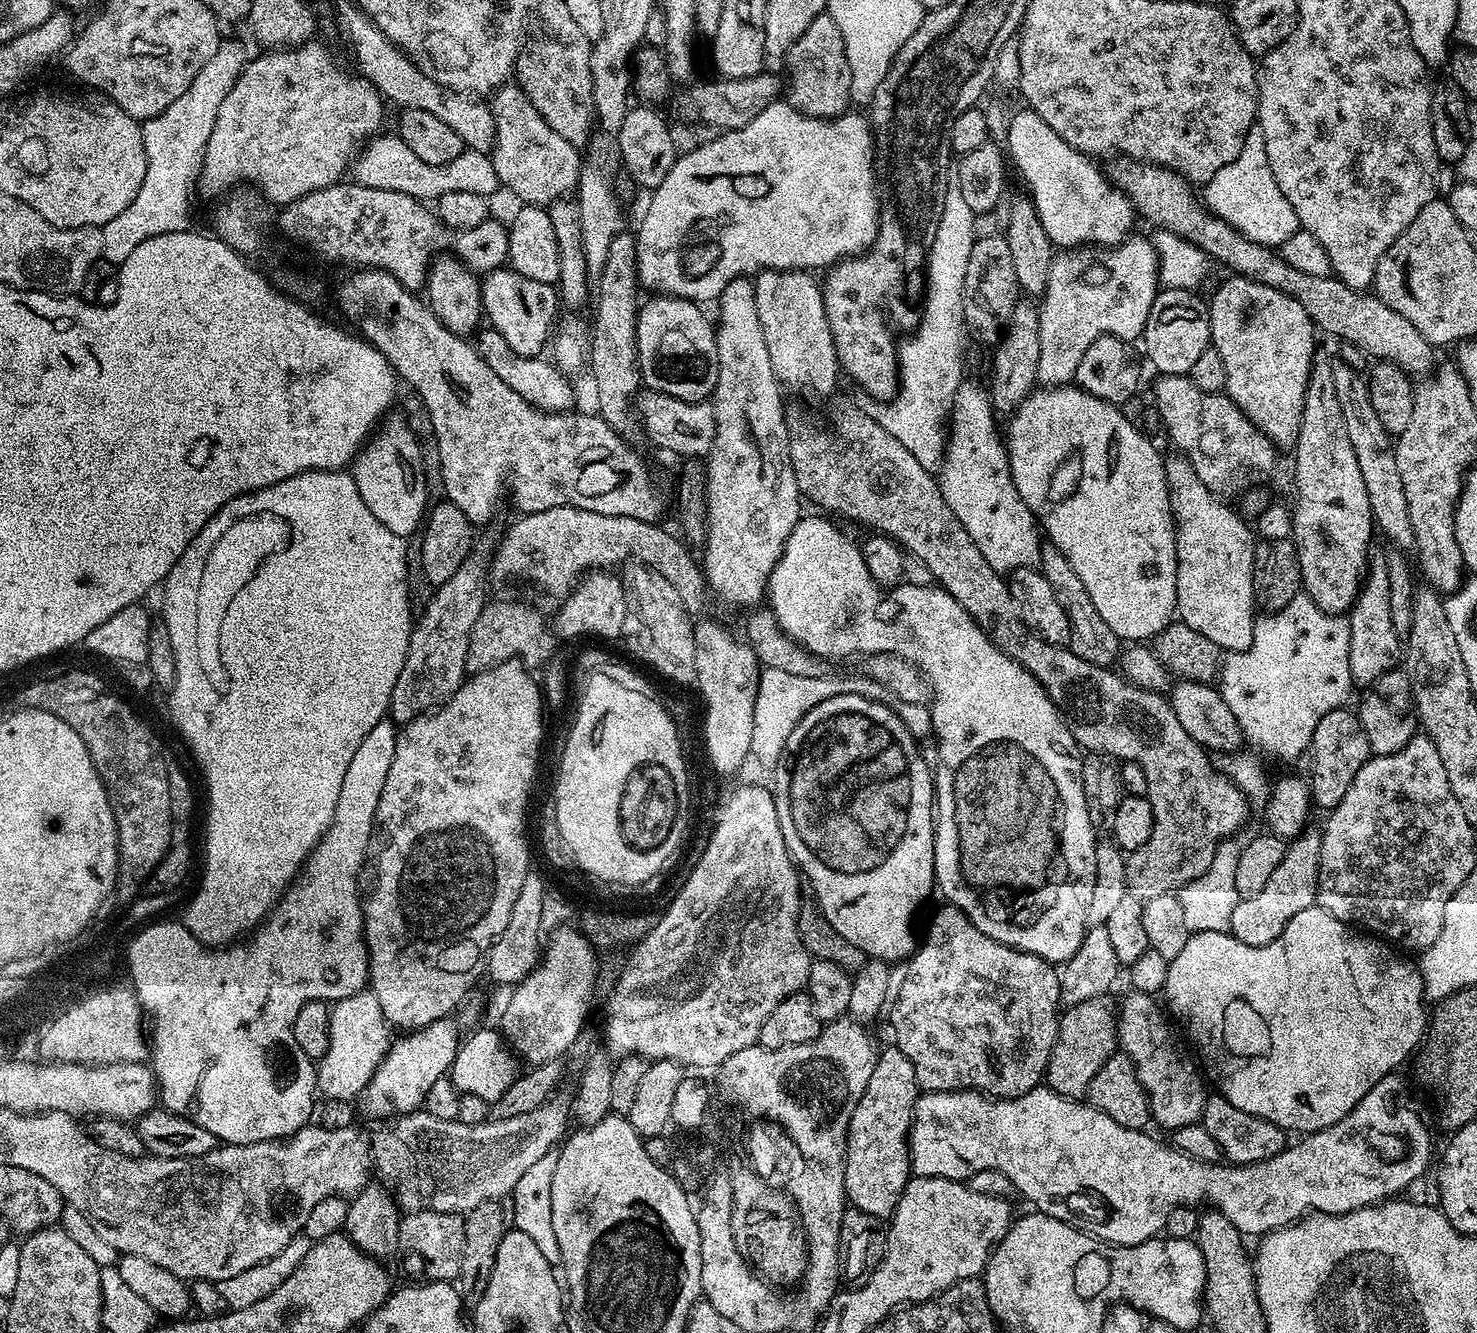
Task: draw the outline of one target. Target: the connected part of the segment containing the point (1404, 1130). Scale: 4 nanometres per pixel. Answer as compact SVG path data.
M1400 1074L1382 1078L1382 1082L1378 1082L1374 1090L1370 1090L1370 1094L1366 1094L1366 1098L1362 1098L1362 1102L1358 1102L1358 1106L1354 1106L1354 1110L1350 1110L1346 1118L1342 1118L1342 1122L1334 1122L1334 1126L1326 1126L1326 1130L1301 1135L1297 1139L1300 1140L1297 1144L1289 1143L1281 1152L1274 1154L1274 1158L1266 1158L1262 1162L1253 1164L1230 1164L1227 1162L1208 1163L1192 1159L1184 1152L1172 1147L1171 1143L1164 1141L1163 1144L1162 1141L1147 1136L1149 1133L1144 1130L1130 1130L1126 1126L1118 1126L1114 1118L1102 1114L1091 1104L1080 1100L1067 1100L1065 1096L1060 1096L1053 1088L1047 1086L1035 1088L1018 1098L1009 1100L997 1100L991 1096L985 1096L983 1092L921 1091L917 1095L912 1115L912 1129L908 1135L908 1153L912 1159L913 1173L917 1176L933 1176L967 1182L976 1172L998 1170L1006 1174L1006 1178L1010 1178L1013 1189L1017 1193L1021 1192L1032 1203L1031 1207L1035 1211L1046 1214L1050 1218L1058 1218L1086 1234L1097 1236L1098 1239L1108 1244L1141 1244L1147 1240L1155 1240L1164 1232L1170 1210L1189 1206L1211 1206L1213 1209L1219 1209L1245 1237L1260 1238L1269 1232L1276 1231L1277 1228L1285 1228L1288 1224L1303 1220L1309 1214L1321 1212L1331 1216L1341 1216L1359 1208L1369 1208L1372 1204L1383 1204L1385 1200L1407 1193L1404 1191L1427 1170L1428 1163L1432 1160L1432 1132L1428 1129L1423 1114L1416 1109L1415 1102L1407 1096L1407 1092L1408 1084L1400 1077Z

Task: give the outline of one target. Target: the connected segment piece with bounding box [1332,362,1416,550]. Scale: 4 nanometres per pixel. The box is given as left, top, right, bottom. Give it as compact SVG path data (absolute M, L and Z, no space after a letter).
M1341 362L1333 363L1334 387L1338 393L1338 403L1342 405L1342 419L1346 422L1346 434L1350 438L1350 446L1354 446L1354 458L1358 458L1358 470L1362 470L1362 482L1366 482L1366 494L1370 498L1370 510L1377 529L1384 531L1384 536L1396 548L1415 549L1416 539L1410 526L1410 516L1406 506L1406 494L1402 486L1402 477L1398 474L1398 462L1396 461L1396 449L1394 438L1378 422L1378 414L1374 411L1374 405L1370 402L1370 390L1367 379L1359 371Z

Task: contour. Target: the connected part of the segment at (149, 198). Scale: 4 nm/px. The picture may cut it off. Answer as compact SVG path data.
M221 39L214 58L206 62L206 66L202 66L202 70L193 78L187 90L178 98L174 98L174 102L170 102L170 106L166 106L162 114L143 121L142 138L146 146L148 165L146 178L142 178L142 190L138 190L138 198L134 198L134 202L130 202L130 206L126 206L126 210L122 210L118 218L110 218L110 222L106 222L100 228L103 257L109 259L110 262L117 266L124 264L126 258L134 254L135 248L142 246L142 242L146 242L146 238L154 238L158 234L189 231L188 215L192 212L192 204L188 199L192 196L192 188L194 192L197 187L200 170L204 167L204 155L208 149L210 134L214 130L214 122L218 118L218 106L222 106L226 94L230 94L234 82L240 77L250 59L248 47L249 45L242 39Z

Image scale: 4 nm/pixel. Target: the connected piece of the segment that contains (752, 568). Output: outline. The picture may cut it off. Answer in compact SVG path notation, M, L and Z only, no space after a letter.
M748 278L732 280L722 290L718 301L720 321L715 321L718 346L718 382L714 393L716 433L706 457L705 502L706 535L702 571L707 587L712 588L728 604L744 608L765 599L768 576L774 570L786 538L802 519L802 497L794 478L794 466L788 453L789 421L784 421L784 402L780 398L782 385L770 366L770 350L762 338L758 322L758 306L754 302L754 283Z

